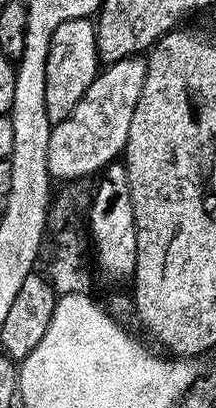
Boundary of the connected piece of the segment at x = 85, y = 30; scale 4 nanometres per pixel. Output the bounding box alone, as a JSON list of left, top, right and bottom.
[45,17,101,122]

